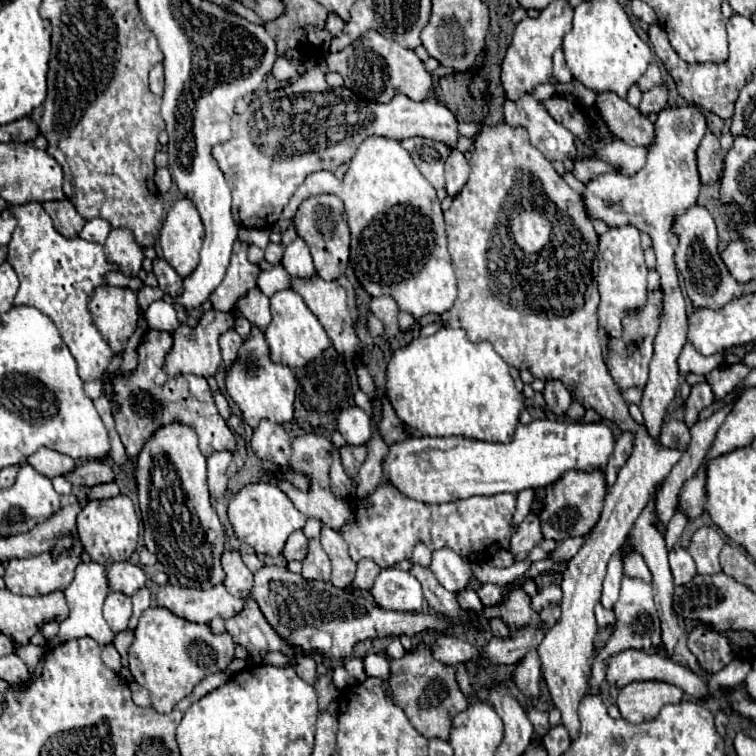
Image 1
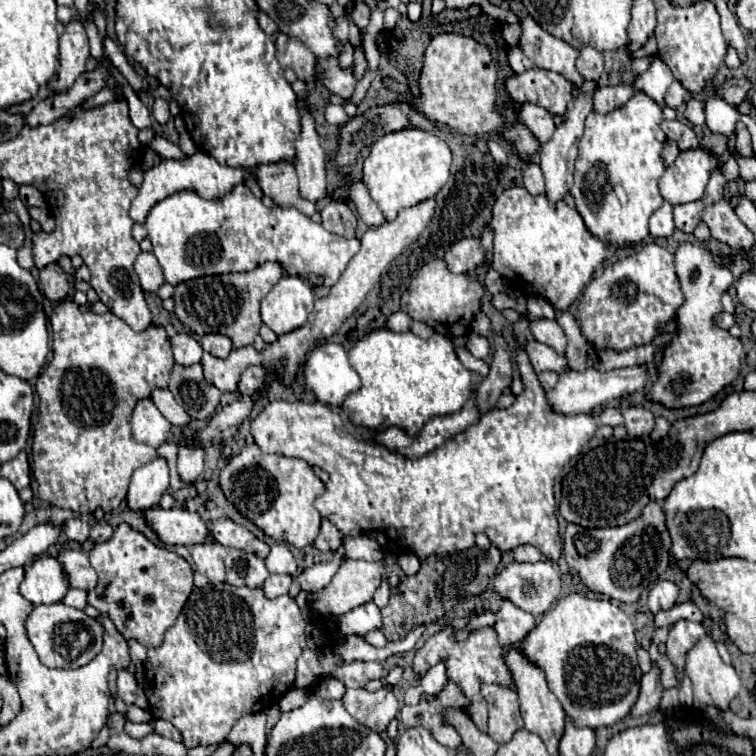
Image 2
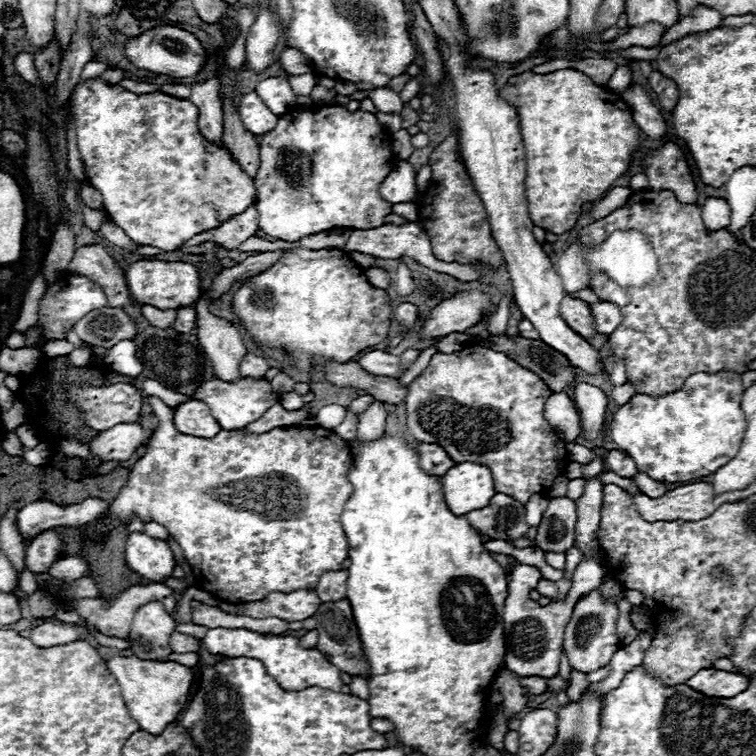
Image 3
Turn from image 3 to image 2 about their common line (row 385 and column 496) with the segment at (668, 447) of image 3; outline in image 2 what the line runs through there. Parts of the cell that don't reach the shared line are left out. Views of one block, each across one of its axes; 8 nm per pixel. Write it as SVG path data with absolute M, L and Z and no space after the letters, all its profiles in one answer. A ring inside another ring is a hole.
M482 684L482 696L486 698L490 708L488 716L490 738L494 738L498 744L510 742L514 732L524 726L518 708L518 694L500 684Z

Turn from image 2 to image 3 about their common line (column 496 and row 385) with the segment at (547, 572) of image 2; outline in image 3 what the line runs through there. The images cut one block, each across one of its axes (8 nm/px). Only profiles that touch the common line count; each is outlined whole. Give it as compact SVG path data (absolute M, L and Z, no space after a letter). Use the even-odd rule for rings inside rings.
M578 382L574 386L574 404L580 412L580 424L582 424L582 432L586 434L588 440L594 440L604 424L606 418L606 410L608 410L608 396L586 382Z

